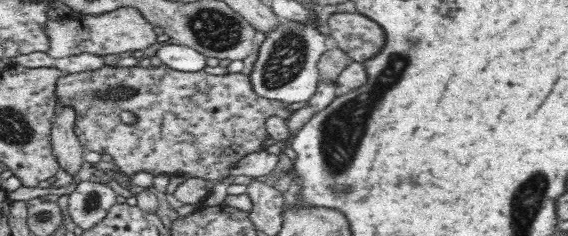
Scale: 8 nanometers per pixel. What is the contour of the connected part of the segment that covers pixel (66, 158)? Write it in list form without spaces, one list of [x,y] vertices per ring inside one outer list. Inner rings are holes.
[[[63,106],[51,126],[51,148],[57,162],[69,176],[75,177],[83,166],[83,145],[75,130],[75,109]]]

